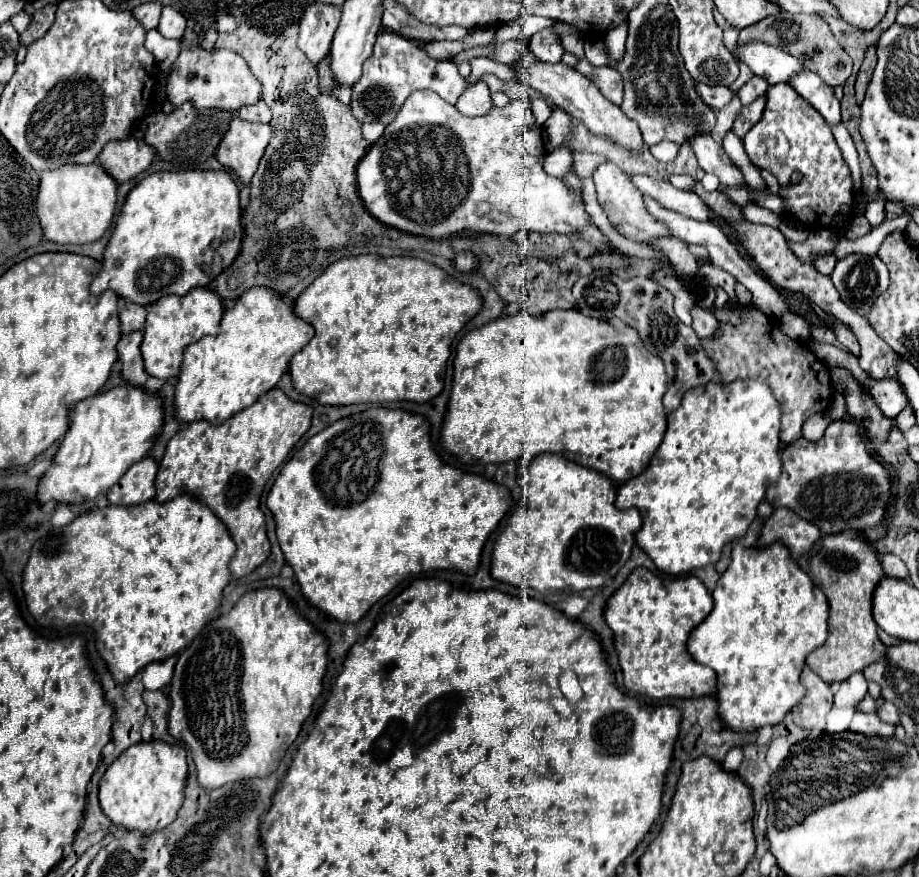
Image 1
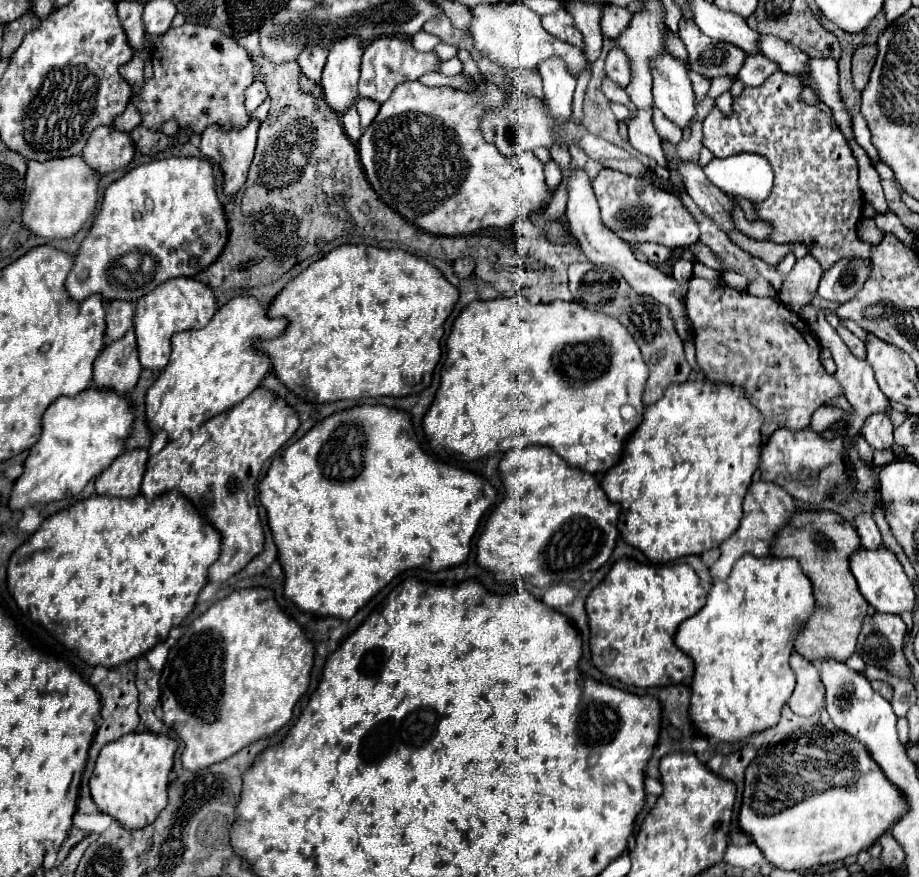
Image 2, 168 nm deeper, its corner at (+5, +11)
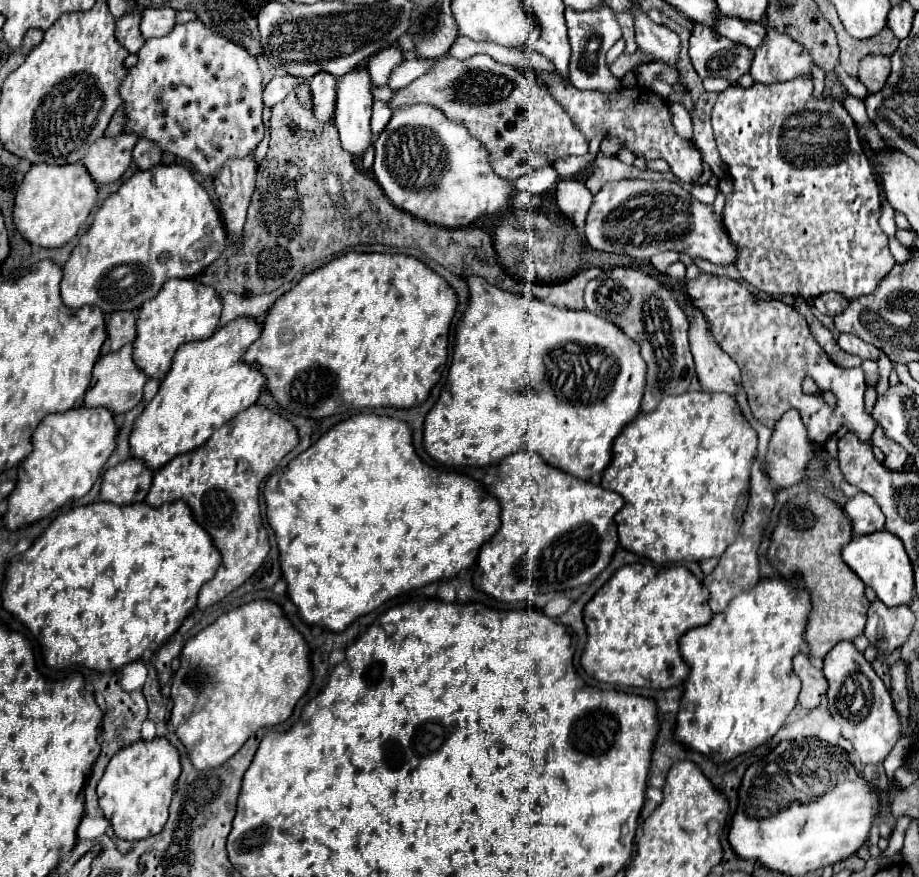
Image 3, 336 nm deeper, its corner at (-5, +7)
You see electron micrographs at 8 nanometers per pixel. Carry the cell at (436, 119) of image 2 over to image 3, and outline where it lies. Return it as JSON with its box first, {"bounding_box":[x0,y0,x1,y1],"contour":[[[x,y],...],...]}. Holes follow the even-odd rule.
{"bounding_box":[374,104,514,228],"contour":[[[416,104],[414,108],[404,108],[402,112],[394,112],[390,124],[374,142],[376,160],[374,160],[374,178],[380,180],[380,188],[396,204],[400,210],[418,216],[430,224],[446,226],[446,228],[464,228],[474,222],[478,216],[492,214],[504,210],[510,204],[514,186],[506,184],[506,180],[498,180],[494,170],[490,168],[490,160],[486,156],[486,148],[474,140],[462,124],[450,124],[438,108],[430,108],[428,104]]]}

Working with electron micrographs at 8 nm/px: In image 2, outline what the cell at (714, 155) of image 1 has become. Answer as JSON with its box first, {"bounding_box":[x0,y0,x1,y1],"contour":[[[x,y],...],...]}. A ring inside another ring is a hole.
{"bounding_box":[652,52,696,128],"contour":[[[666,52],[652,62],[652,76],[654,106],[658,106],[678,128],[692,126],[696,120],[696,96],[688,80],[686,66]]]}

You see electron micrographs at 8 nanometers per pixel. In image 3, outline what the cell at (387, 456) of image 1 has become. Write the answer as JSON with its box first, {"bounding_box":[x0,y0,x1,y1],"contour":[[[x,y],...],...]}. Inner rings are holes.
{"bounding_box":[264,412,500,632],"contour":[[[364,412],[352,416],[344,422],[338,422],[334,428],[330,428],[326,432],[326,436],[322,436],[306,452],[296,456],[278,474],[276,486],[274,486],[274,476],[270,476],[264,486],[264,502],[266,502],[268,524],[272,526],[276,540],[278,540],[280,568],[282,568],[282,578],[286,580],[286,586],[288,586],[290,600],[296,604],[298,614],[306,624],[318,624],[332,632],[342,632],[356,618],[376,610],[380,604],[384,604],[386,600],[390,600],[402,592],[408,592],[412,588],[422,588],[422,586],[438,582],[442,578],[454,578],[462,568],[468,568],[476,562],[480,546],[486,544],[500,528],[500,504],[498,504],[498,500],[494,500],[494,496],[490,496],[490,492],[482,484],[478,484],[470,476],[436,470],[436,468],[424,464],[414,452],[412,430],[406,422],[386,418],[386,416],[376,416],[376,414],[364,414]]]}

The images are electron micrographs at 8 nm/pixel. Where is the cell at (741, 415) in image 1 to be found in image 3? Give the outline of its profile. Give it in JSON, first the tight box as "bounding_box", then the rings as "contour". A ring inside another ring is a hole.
{"bounding_box":[602,392,758,564],"contour":[[[686,392],[680,396],[668,396],[658,404],[658,408],[650,414],[638,414],[632,424],[626,424],[622,434],[616,436],[612,444],[612,462],[602,474],[602,488],[618,492],[624,498],[624,508],[614,516],[618,524],[618,542],[624,550],[630,550],[634,554],[646,556],[648,560],[656,564],[668,564],[668,562],[700,562],[704,558],[718,558],[722,552],[730,546],[730,540],[738,536],[738,520],[742,520],[742,512],[746,510],[746,500],[750,494],[750,464],[756,454],[758,438],[756,430],[744,420],[742,412],[738,410],[732,396],[726,394],[706,394],[706,392]]]}

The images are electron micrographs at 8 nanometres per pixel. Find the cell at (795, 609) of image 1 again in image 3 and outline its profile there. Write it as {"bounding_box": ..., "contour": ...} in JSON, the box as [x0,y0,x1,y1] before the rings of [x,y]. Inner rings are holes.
{"bounding_box":[674,580,810,762],"contour":[[[760,580],[754,590],[736,596],[726,612],[714,616],[708,624],[686,632],[680,638],[680,654],[688,664],[690,674],[680,698],[674,740],[712,762],[728,762],[770,740],[798,702],[800,684],[792,674],[792,658],[800,652],[808,610],[810,598],[806,598],[806,590],[796,586],[796,580]]]}

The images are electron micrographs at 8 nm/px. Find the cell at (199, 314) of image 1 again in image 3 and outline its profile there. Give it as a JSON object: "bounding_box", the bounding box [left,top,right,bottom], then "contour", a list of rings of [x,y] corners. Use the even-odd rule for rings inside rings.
{"bounding_box":[134,278,222,380],"contour":[[[190,278],[166,280],[160,292],[146,300],[136,318],[136,340],[134,340],[134,364],[154,380],[162,380],[172,364],[174,352],[180,344],[210,338],[216,332],[222,312],[222,302],[214,288],[204,286]]]}

